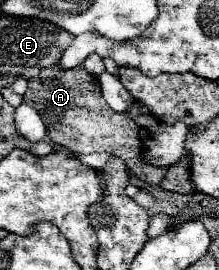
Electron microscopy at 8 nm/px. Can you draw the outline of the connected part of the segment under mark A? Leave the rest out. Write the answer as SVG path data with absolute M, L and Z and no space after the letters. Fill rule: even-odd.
M57 61L51 67L45 67L35 79L29 79L29 87L23 95L25 103L37 107L41 111L41 117L45 119L49 139L53 145L63 145L71 151L77 153L111 153L119 159L125 161L127 169L131 175L137 179L149 183L149 185L159 185L165 171L161 167L151 167L145 161L141 161L141 147L139 147L139 129L135 121L125 115L113 111L99 87L99 79L89 75L83 65L71 67L71 69L61 69L61 63Z

